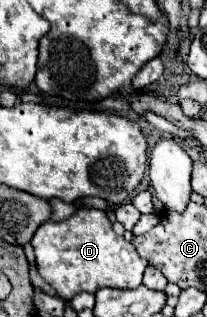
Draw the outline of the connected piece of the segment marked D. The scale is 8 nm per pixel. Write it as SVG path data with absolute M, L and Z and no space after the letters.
M80 207L64 221L46 221L40 225L34 233L32 247L36 253L38 273L66 301L80 291L96 293L102 287L138 287L142 283L144 269L148 267L148 261L136 253L134 245L114 233L106 213L90 207Z

